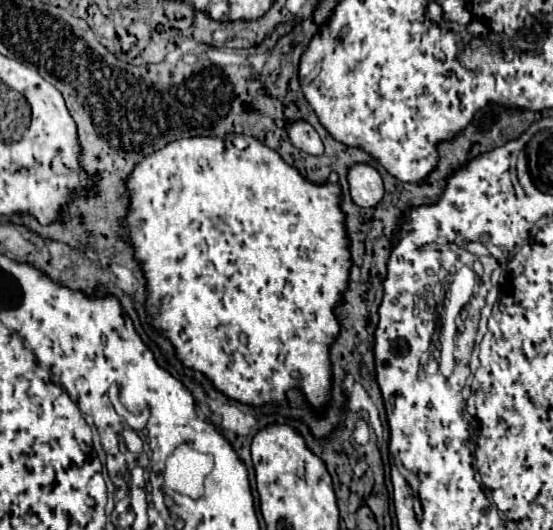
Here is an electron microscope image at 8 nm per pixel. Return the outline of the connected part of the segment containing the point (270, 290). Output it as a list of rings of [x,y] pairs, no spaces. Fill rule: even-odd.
[[[241,135],[241,137],[189,137],[181,141],[173,141],[165,149],[153,153],[153,157],[145,157],[137,169],[129,175],[127,181],[129,197],[131,197],[131,215],[127,217],[131,241],[137,251],[137,259],[143,265],[149,289],[149,319],[157,331],[161,331],[177,351],[177,357],[195,371],[205,373],[219,391],[227,397],[263,405],[267,401],[285,403],[285,391],[291,387],[301,387],[313,407],[321,407],[329,401],[329,383],[331,383],[331,365],[329,365],[329,345],[339,333],[339,323],[333,315],[333,307],[341,301],[341,293],[345,291],[349,277],[349,241],[345,239],[343,219],[345,215],[339,209],[341,189],[337,183],[337,173],[329,175],[327,185],[315,185],[301,177],[301,173],[289,167],[273,149],[265,147],[261,141]]]

